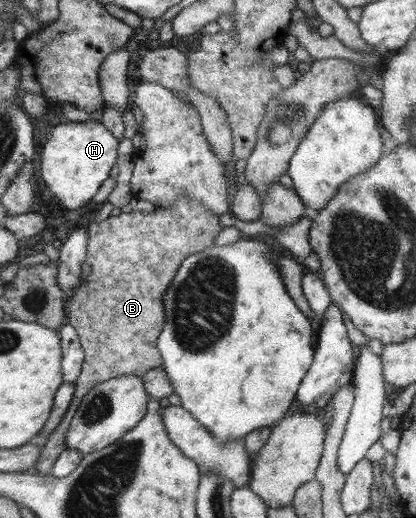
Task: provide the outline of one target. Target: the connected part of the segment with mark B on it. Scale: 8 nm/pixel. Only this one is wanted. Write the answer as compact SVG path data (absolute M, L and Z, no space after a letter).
M180 194L174 206L156 206L155 213L120 213L97 225L89 220L86 261L91 266L91 275L81 281L65 306L67 322L80 338L84 361L74 382L71 404L61 424L41 449L39 462L32 470L34 474L51 475L51 466L65 449L67 427L91 388L116 376L143 376L148 370L162 366L157 339L165 320L164 292L179 265L188 256L213 245L222 228L220 215L213 214L202 202L195 202L186 194Z

